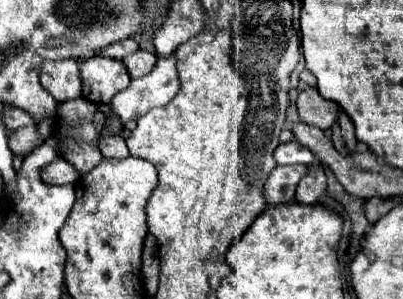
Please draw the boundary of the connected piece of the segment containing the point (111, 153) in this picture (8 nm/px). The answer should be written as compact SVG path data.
M108 135L108 137L102 137L98 141L98 149L102 153L102 157L114 157L114 159L124 159L128 157L128 147L126 147L126 141L120 137L120 135Z

